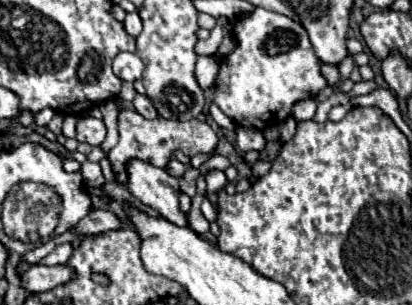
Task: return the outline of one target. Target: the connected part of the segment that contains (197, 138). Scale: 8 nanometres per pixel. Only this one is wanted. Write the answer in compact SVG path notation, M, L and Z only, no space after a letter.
M122 109L118 115L118 131L120 131L120 141L118 145L108 153L114 177L118 183L126 185L128 183L128 173L126 173L126 165L132 159L140 159L144 163L150 163L154 167L162 167L166 169L168 163L174 159L176 151L182 151L186 157L198 155L198 153L210 153L216 149L218 145L218 135L212 131L212 127L208 123L202 123L198 119L190 119L190 121L170 121L164 117L156 117L156 119L144 119L140 113L136 111L126 111Z

